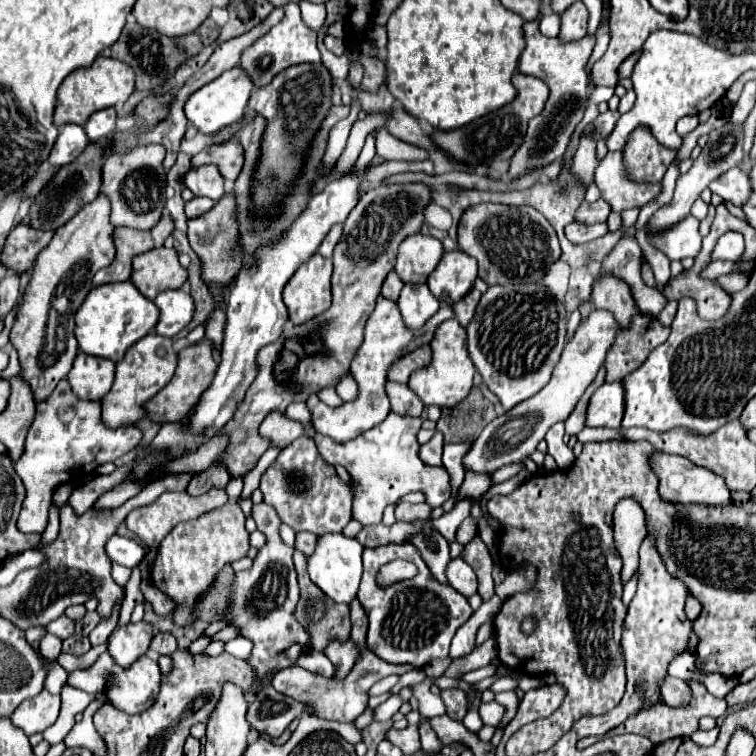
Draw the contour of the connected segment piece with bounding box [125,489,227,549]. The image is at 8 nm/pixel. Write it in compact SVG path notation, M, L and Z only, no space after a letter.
M211 489L209 493L201 495L201 497L191 497L189 493L173 493L173 491L165 491L157 501L153 501L151 505L145 505L145 507L139 507L139 509L133 509L129 515L127 515L127 527L129 531L133 531L143 543L147 549L157 549L161 545L161 541L165 539L165 535L177 525L177 523L183 523L183 521L193 521L197 517L201 517L203 513L209 513L213 509L219 509L221 505L227 503L227 493L223 489Z

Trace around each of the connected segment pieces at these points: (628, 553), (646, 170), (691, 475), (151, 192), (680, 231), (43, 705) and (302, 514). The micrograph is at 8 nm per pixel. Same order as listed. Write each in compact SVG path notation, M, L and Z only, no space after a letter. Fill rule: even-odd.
M623 499L615 507L615 545L623 559L621 583L627 583L639 563L639 545L647 535L645 513L633 499Z
M649 131L631 133L629 143L625 145L625 165L629 165L629 173L635 181L661 181L669 163L675 159L677 151L665 149L659 145Z
M661 451L653 453L651 465L659 477L658 490L665 501L701 503L701 505L727 505L731 501L731 495L729 495L729 489L727 489L723 477L717 477L709 469L689 463L681 455L669 455L669 453L661 453Z
M139 145L125 153L113 153L103 163L103 183L101 193L111 201L113 225L151 229L161 219L161 209L165 207L165 147L163 145Z
M693 215L681 219L677 225L673 225L673 229L649 234L648 239L653 247L663 249L669 259L697 257L697 253L701 251L699 221ZM659 245L663 245L663 247L659 247Z
M43 689L37 697L27 699L13 711L11 723L23 729L25 735L43 733L47 727L51 727L57 721L59 705L61 705L61 697L51 695L47 689Z
M307 437L295 439L279 453L279 457L263 473L259 489L263 493L263 501L271 505L279 519L295 531L309 531L315 535L337 533L353 519L353 487L337 477L335 467L319 457L315 443Z

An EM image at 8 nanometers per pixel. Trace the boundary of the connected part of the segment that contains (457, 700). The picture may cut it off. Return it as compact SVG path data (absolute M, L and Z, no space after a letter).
M443 689L441 691L441 699L447 707L447 715L451 719L457 719L457 721L463 721L465 713L467 713L467 699L465 699L465 693L461 693L459 689Z

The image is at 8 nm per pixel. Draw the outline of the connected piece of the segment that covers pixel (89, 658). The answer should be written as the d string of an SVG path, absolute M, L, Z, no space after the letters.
M107 642L92 647L86 654L81 656L61 652L57 659L57 662L68 673L71 673L78 669L88 669L95 663L99 655L105 651L107 651Z

